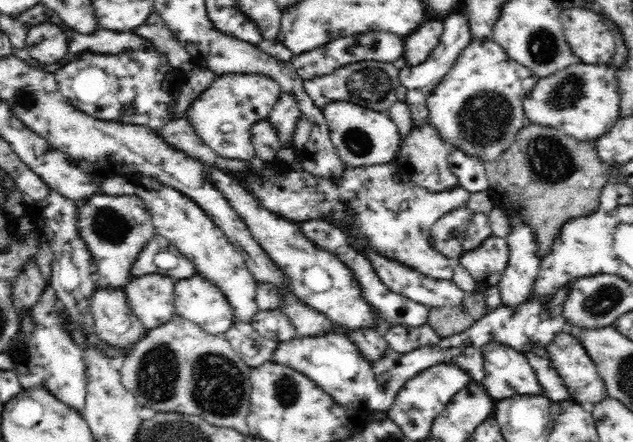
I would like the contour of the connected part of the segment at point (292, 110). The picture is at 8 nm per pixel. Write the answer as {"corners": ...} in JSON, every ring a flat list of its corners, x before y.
{"corners":[[284,92,267,119,277,128,278,139,282,143,282,148,293,146,294,130,301,118,301,111,296,98,292,96,292,92]]}

